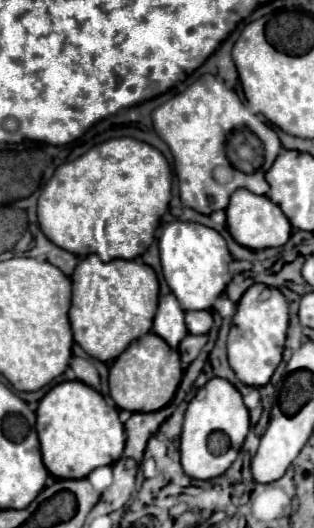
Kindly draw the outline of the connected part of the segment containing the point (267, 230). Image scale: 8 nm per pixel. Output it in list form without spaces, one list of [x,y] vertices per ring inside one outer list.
[[[238,189],[230,197],[230,205],[226,207],[226,223],[234,241],[252,251],[268,249],[268,247],[282,247],[292,233],[292,225],[286,219],[286,215],[282,215],[282,209],[278,205],[270,203],[268,197],[254,195],[246,189]]]

